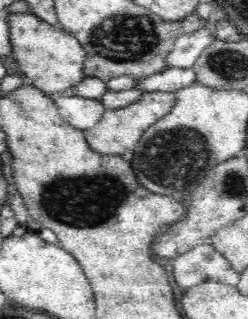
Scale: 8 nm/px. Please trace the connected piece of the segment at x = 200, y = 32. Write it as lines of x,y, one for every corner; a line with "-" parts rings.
209,21
194,33
182,33
174,40
173,48
165,57
165,67
193,69
198,57
216,41
217,23

